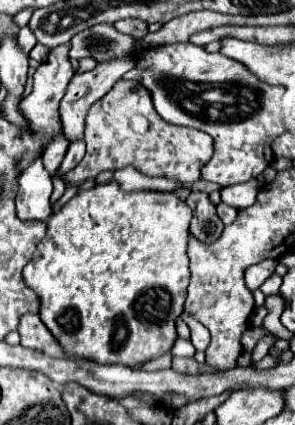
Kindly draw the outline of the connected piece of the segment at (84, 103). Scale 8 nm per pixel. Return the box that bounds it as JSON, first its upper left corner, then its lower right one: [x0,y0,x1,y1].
[61,58,135,142]

